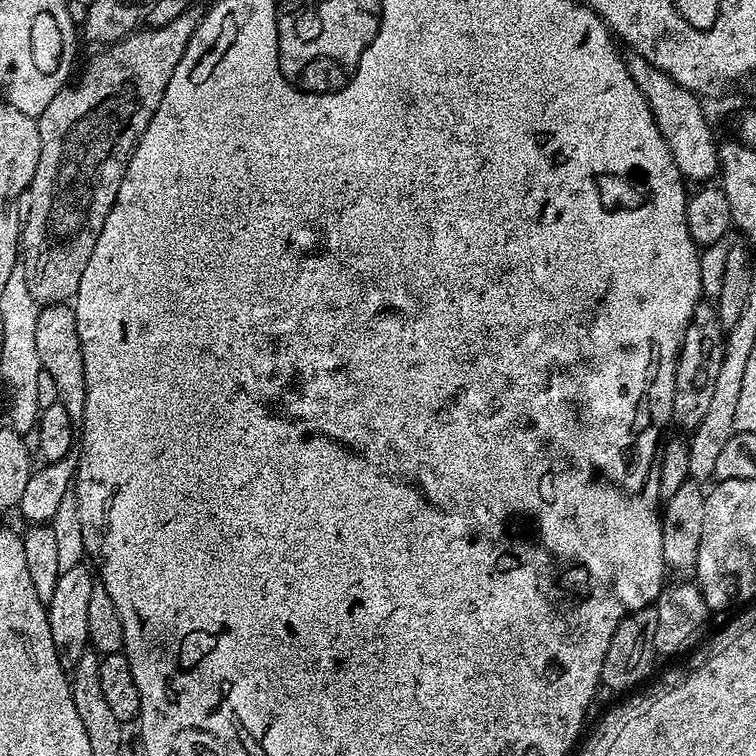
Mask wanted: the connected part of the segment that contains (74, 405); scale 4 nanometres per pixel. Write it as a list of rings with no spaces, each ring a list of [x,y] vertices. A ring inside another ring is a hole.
[[[71,303],[46,304],[39,309],[38,322],[35,329],[35,345],[41,358],[41,366],[46,374],[54,377],[58,385],[58,398],[62,406],[66,406],[66,414],[70,414],[73,422],[83,421],[86,410],[86,378],[82,362],[82,346],[78,338],[78,318],[76,309]]]

